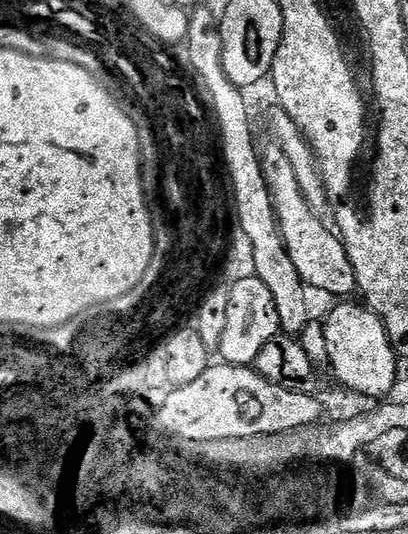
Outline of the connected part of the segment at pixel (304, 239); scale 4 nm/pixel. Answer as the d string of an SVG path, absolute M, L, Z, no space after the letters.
M270 141L266 146L263 144L260 154L263 175L267 186L270 187L280 233L287 245L287 253L293 260L294 267L297 268L298 275L305 286L314 291L316 289L340 297L336 299L345 298L342 296L352 293L354 295L357 292L357 279L344 243L330 227L329 230L324 225L316 215L317 210L305 199L289 157L274 141Z

